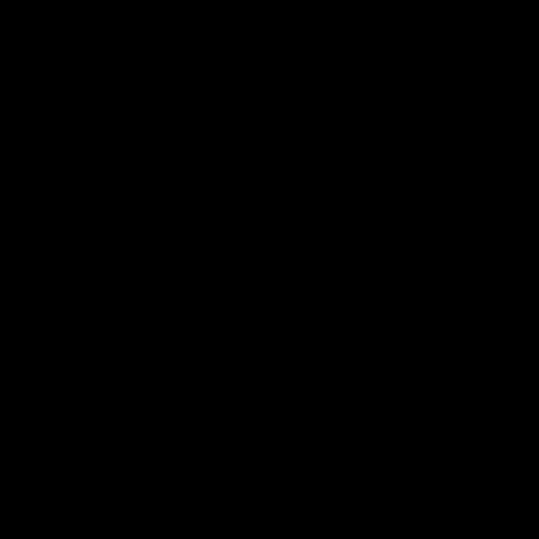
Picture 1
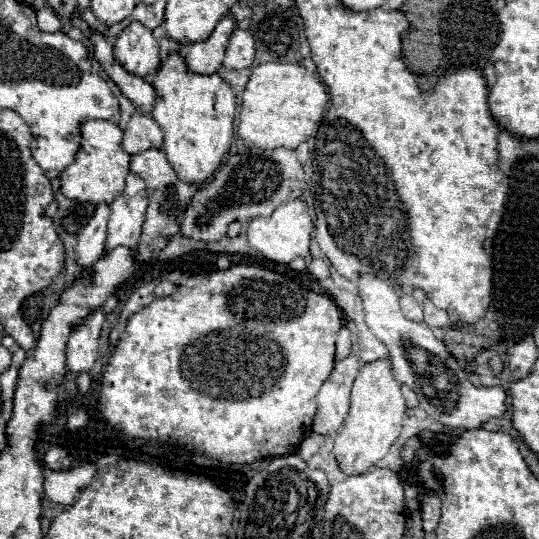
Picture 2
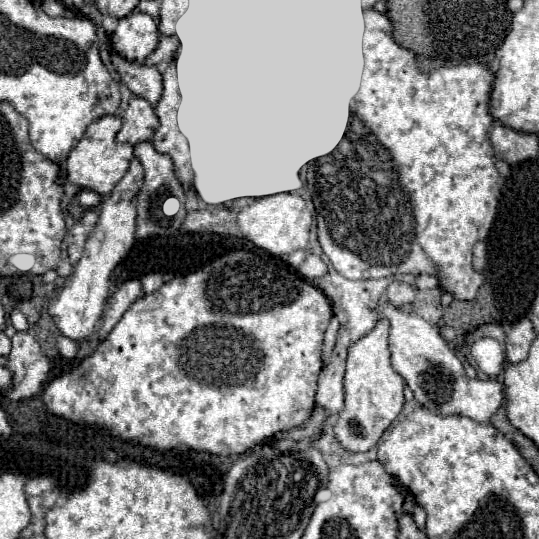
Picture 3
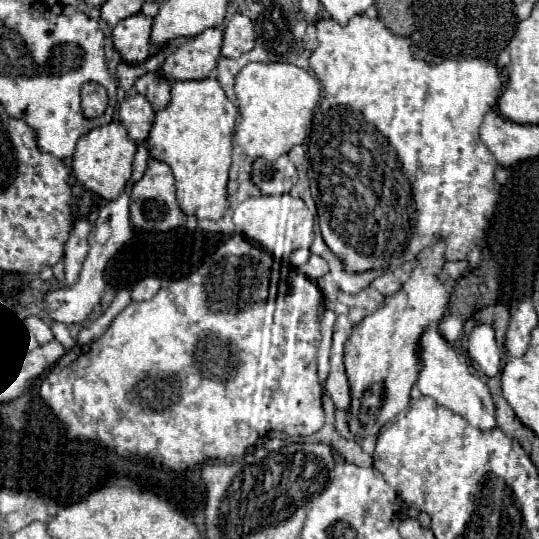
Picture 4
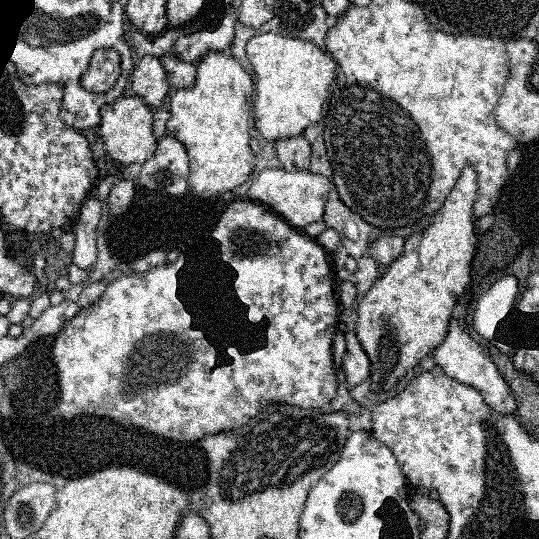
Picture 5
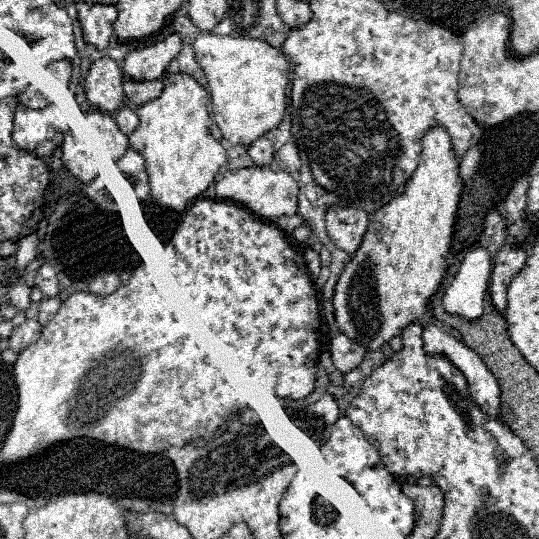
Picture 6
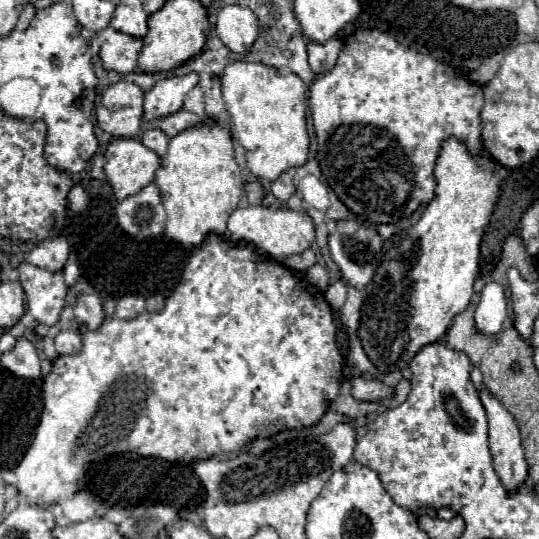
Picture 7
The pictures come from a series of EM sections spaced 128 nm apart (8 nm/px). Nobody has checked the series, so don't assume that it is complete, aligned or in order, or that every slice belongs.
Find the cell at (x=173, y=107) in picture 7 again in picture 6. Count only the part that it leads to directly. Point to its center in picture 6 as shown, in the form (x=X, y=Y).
(x=148, y=64)

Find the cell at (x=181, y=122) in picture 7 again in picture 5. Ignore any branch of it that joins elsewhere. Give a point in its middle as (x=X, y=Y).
(x=181, y=76)

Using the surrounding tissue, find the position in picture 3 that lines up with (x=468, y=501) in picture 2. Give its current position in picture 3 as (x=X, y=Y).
(x=459, y=496)

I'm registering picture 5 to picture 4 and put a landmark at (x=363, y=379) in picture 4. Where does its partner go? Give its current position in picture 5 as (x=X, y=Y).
(x=373, y=353)

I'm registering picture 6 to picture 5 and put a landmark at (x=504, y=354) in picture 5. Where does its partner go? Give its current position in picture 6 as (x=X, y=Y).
(x=477, y=340)

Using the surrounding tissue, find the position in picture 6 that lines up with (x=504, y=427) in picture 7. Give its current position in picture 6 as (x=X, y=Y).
(x=488, y=390)

